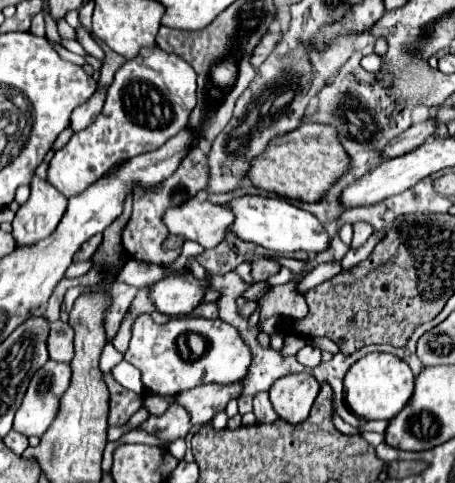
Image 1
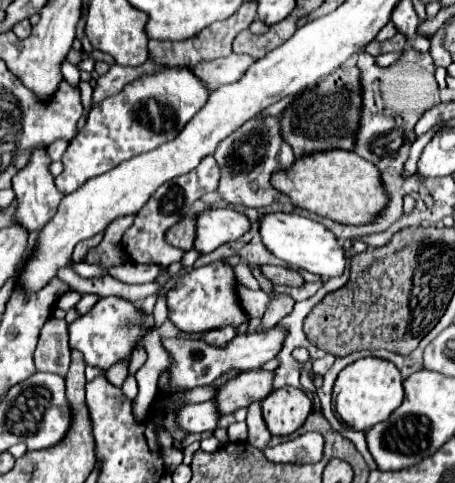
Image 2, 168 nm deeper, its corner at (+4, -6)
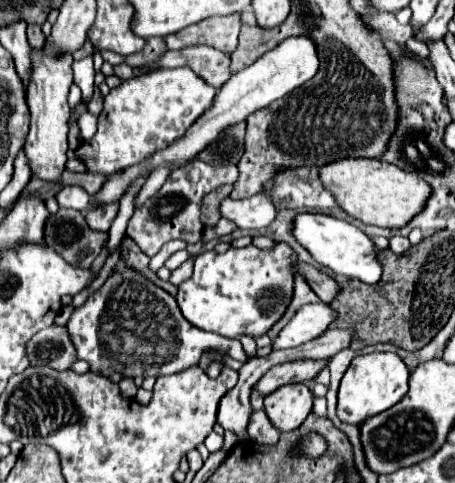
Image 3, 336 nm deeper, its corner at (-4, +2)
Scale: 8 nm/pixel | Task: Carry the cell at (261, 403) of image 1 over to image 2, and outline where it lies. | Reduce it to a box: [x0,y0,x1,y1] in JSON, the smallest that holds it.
[246,402,270,450]

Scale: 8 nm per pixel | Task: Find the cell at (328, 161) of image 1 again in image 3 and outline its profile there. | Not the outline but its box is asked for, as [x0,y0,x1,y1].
[320,158,432,228]

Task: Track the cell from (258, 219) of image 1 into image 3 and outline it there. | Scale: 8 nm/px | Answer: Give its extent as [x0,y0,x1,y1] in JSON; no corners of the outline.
[294,214,382,284]

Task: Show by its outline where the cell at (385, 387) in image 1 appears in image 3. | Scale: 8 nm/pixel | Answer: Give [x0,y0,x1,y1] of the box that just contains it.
[336,352,410,426]

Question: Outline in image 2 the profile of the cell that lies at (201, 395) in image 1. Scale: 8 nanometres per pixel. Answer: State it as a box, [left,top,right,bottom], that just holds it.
[214,370,272,416]

